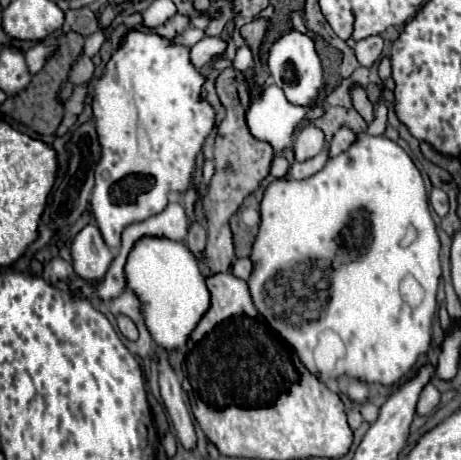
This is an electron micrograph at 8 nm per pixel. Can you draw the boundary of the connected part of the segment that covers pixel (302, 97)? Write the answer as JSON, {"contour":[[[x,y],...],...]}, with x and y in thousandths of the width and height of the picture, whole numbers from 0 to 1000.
{"contour":[[[636,65],[618,78],[610,78],[584,109],[584,157],[592,183],[601,183],[623,217],[631,226],[653,226],[657,235],[679,235],[688,226],[688,213],[701,196],[701,157],[696,157],[696,130],[683,113],[683,96],[670,78]]]}

